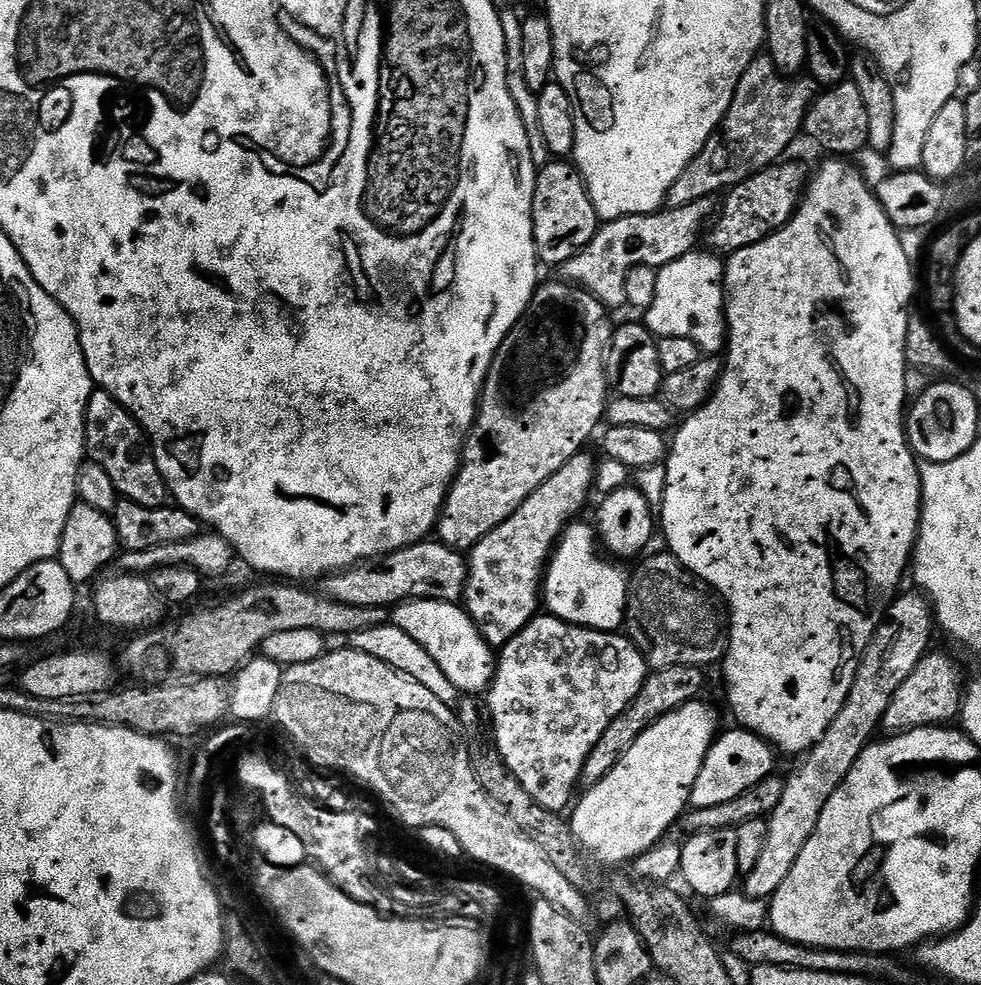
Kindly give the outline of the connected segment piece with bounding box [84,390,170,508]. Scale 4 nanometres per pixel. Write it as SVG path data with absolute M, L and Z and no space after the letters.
M93 391L84 415L84 447L89 461L106 470L123 499L147 508L165 507L170 493L140 423L109 392Z

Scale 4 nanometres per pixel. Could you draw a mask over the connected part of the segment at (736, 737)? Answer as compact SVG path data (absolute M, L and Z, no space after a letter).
M733 727L733 732L721 731L706 754L706 762L702 762L702 770L698 770L698 782L692 787L691 807L718 806L721 802L730 802L738 794L750 790L762 778L773 775L778 759L771 744L761 736L756 736L748 729Z

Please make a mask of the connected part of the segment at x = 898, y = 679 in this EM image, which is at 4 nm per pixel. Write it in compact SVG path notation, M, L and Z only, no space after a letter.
M911 591L897 595L888 607L884 623L877 626L876 633L870 638L860 659L854 686L850 686L850 694L842 710L838 710L838 718L830 722L826 734L822 734L817 744L799 757L797 764L800 765L792 773L787 773L782 799L778 806L774 806L772 815L767 817L766 847L762 849L754 870L743 877L742 891L750 898L771 901L778 886L786 882L790 870L794 870L794 862L798 862L798 854L802 854L802 846L810 842L810 834L814 834L818 818L822 818L822 810L826 810L826 802L830 802L834 790L838 790L846 774L850 774L862 750L873 743L876 728L878 732L883 725L890 698L894 698L898 686L910 678L910 670L914 670L914 666L918 666L921 658L933 647L934 613L931 603L919 591Z

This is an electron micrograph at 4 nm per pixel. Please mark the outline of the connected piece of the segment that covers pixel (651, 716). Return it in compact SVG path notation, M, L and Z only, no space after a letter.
M666 666L649 671L648 679L645 680L642 690L638 690L634 702L630 702L630 706L626 706L626 710L622 710L622 714L618 714L618 718L614 718L610 726L606 726L606 734L602 734L594 750L590 750L590 758L586 758L586 766L582 766L579 787L587 790L598 786L598 782L602 782L602 778L606 778L606 774L610 774L610 770L614 770L614 766L622 762L622 754L626 754L626 750L634 746L636 739L651 724L657 724L668 712L678 710L682 705L697 699L704 688L702 673L700 668L694 666Z

